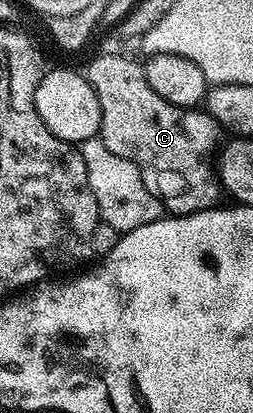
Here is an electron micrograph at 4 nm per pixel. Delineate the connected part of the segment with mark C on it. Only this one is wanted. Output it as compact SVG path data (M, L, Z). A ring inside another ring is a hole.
M98 55L84 67L84 74L100 101L102 143L108 145L116 157L124 157L124 161L132 161L132 165L140 169L140 177L144 177L144 185L148 185L148 193L156 196L171 216L211 211L219 206L221 199L218 198L224 195L216 170L216 156L220 151L220 126L206 109L177 107L164 101L164 97L160 97L160 93L148 85L145 66L126 55Z

